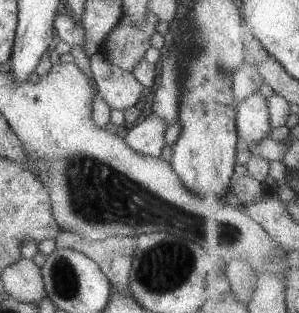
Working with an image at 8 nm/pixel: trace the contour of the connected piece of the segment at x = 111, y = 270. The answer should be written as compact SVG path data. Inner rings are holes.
M59 231L54 238L58 249L73 249L89 257L108 283L120 292L128 291L128 276L133 258L133 237L109 237L103 240L81 239L71 232Z

